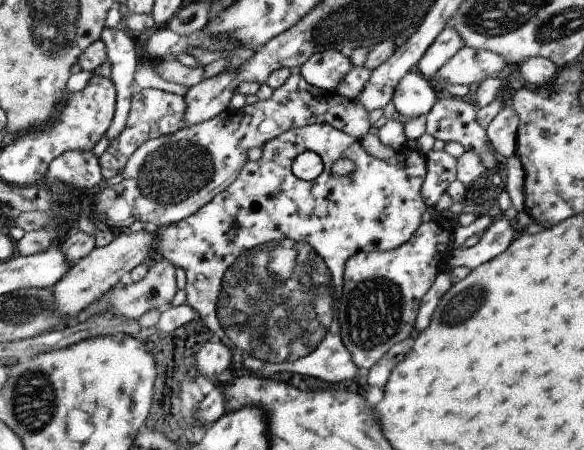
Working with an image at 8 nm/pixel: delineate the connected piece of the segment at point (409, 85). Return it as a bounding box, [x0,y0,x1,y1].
[392,71,439,118]

